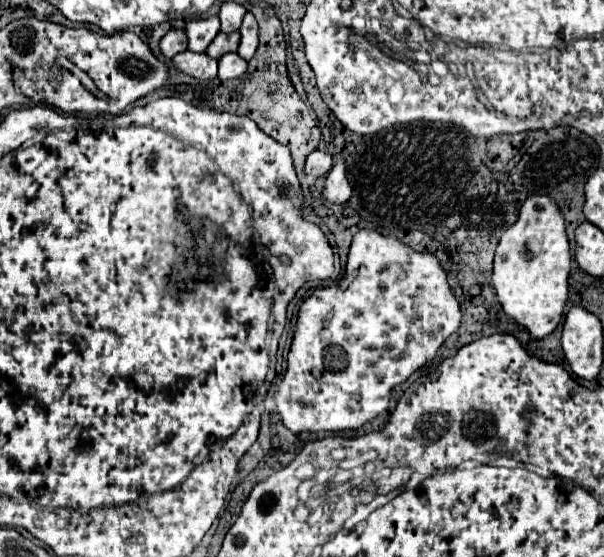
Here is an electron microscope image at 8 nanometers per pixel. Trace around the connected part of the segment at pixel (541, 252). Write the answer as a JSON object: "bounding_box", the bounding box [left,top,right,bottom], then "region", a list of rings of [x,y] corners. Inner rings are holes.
{"bounding_box":[493,194,573,338],"region":[[[545,194],[527,196],[517,222],[505,230],[495,250],[493,284],[503,310],[525,326],[533,338],[545,338],[563,318],[571,260],[573,254],[565,230],[565,216],[557,202]]]}

